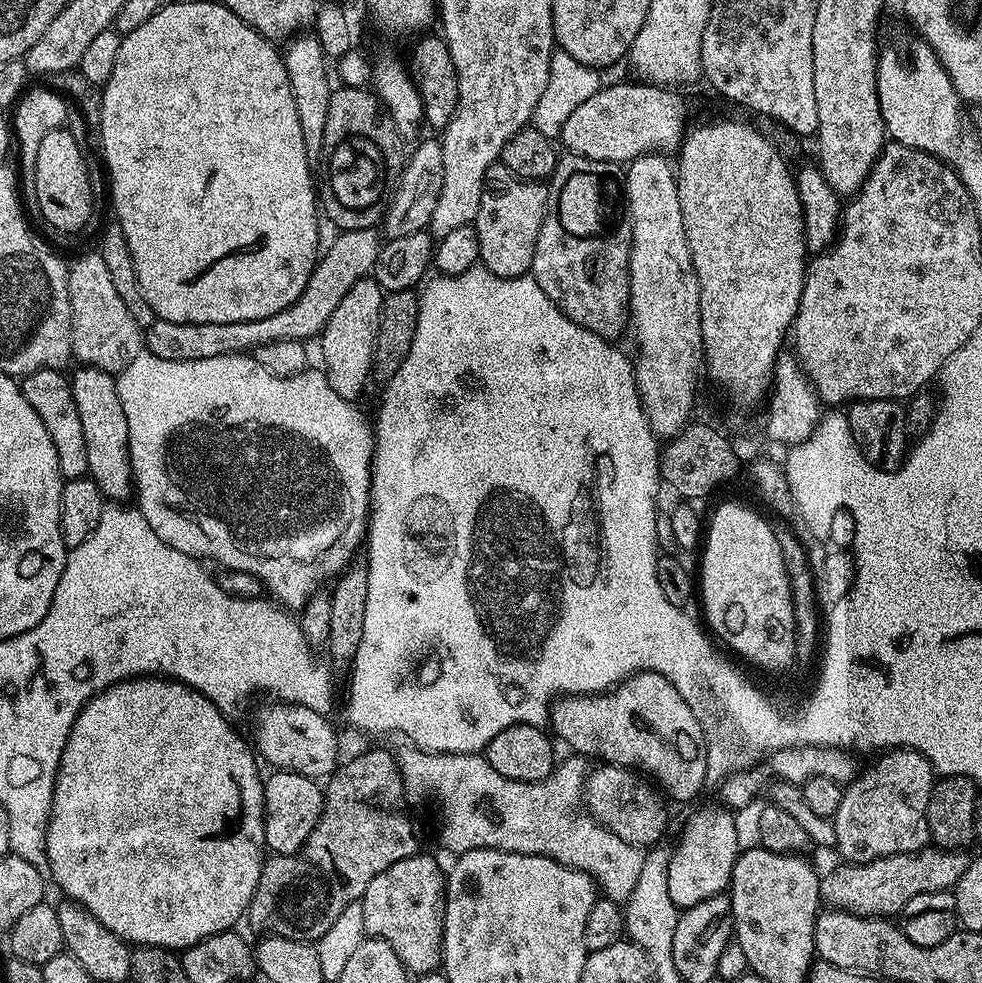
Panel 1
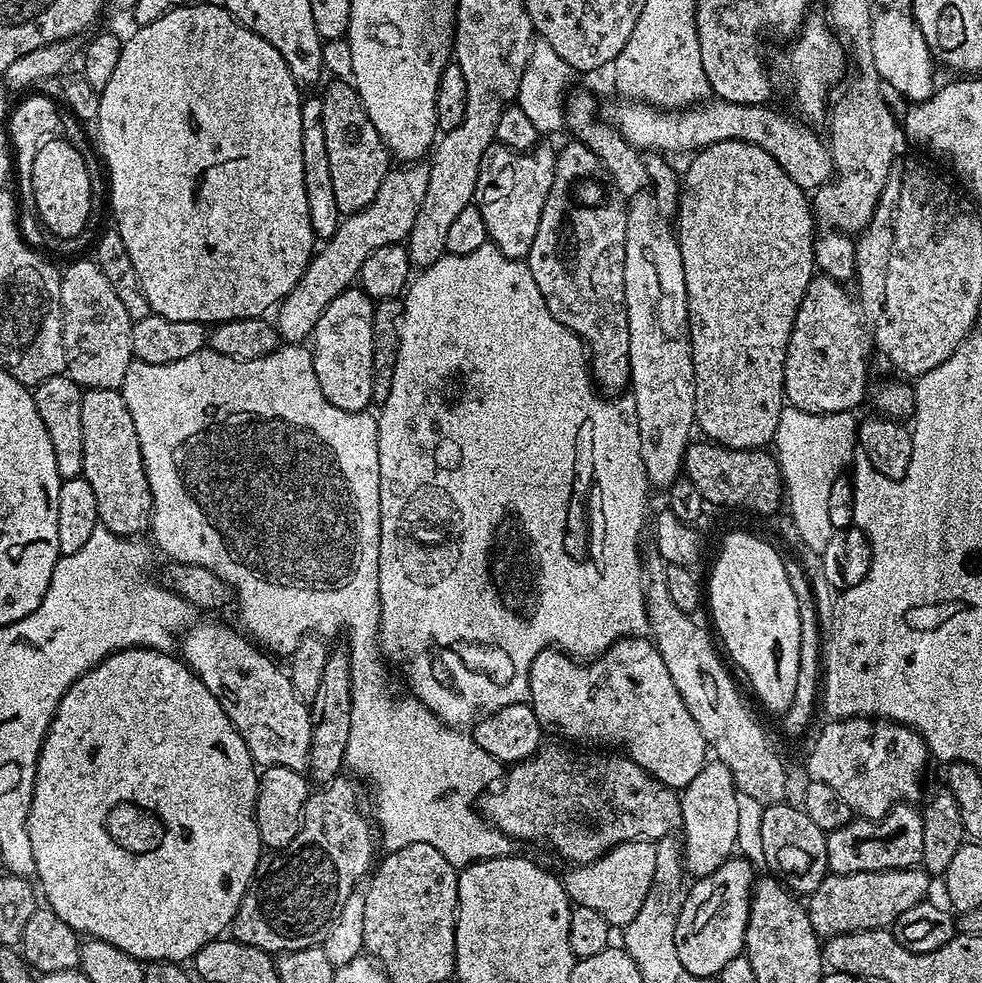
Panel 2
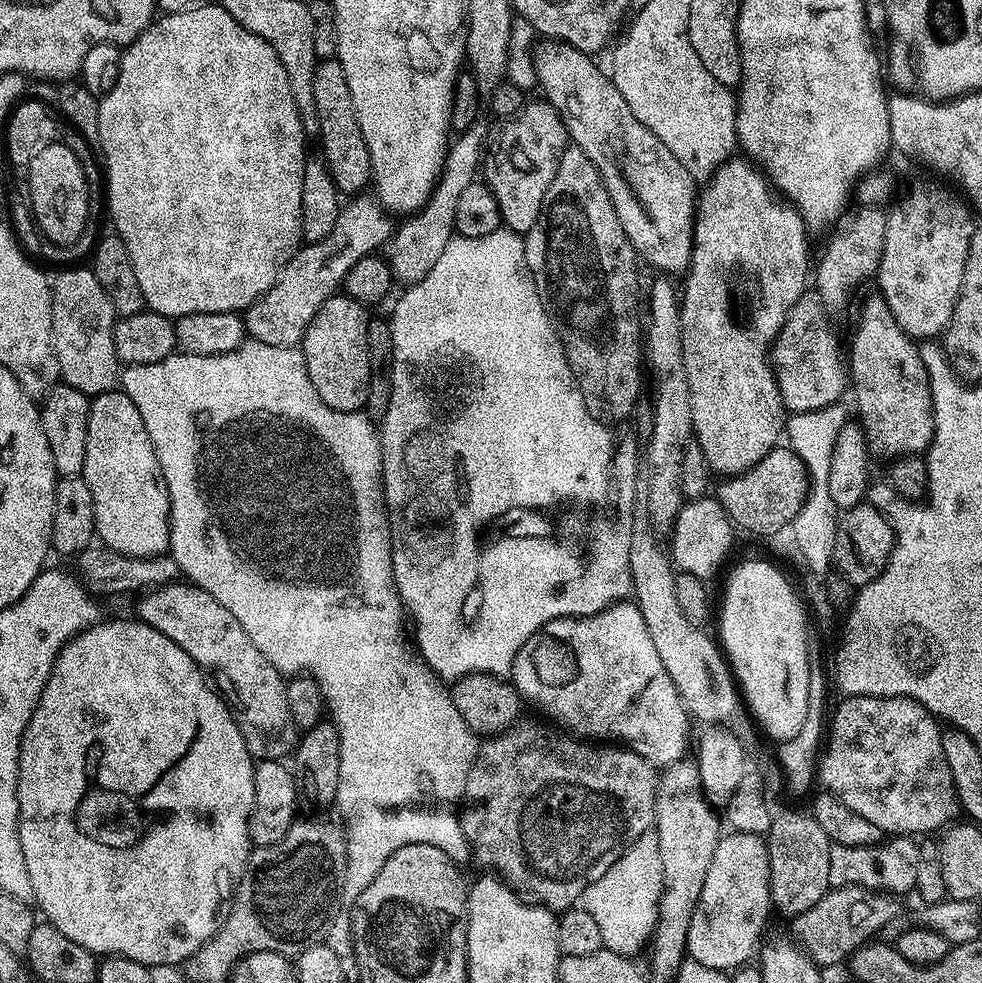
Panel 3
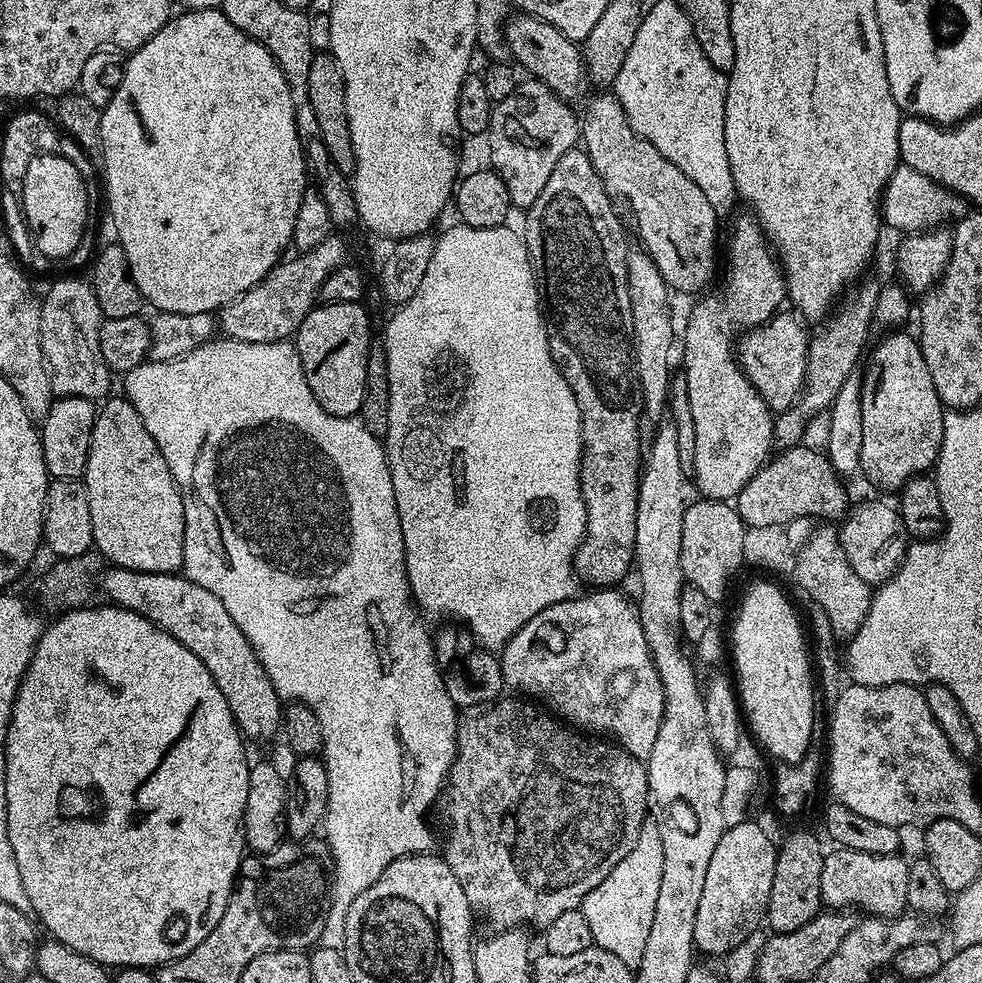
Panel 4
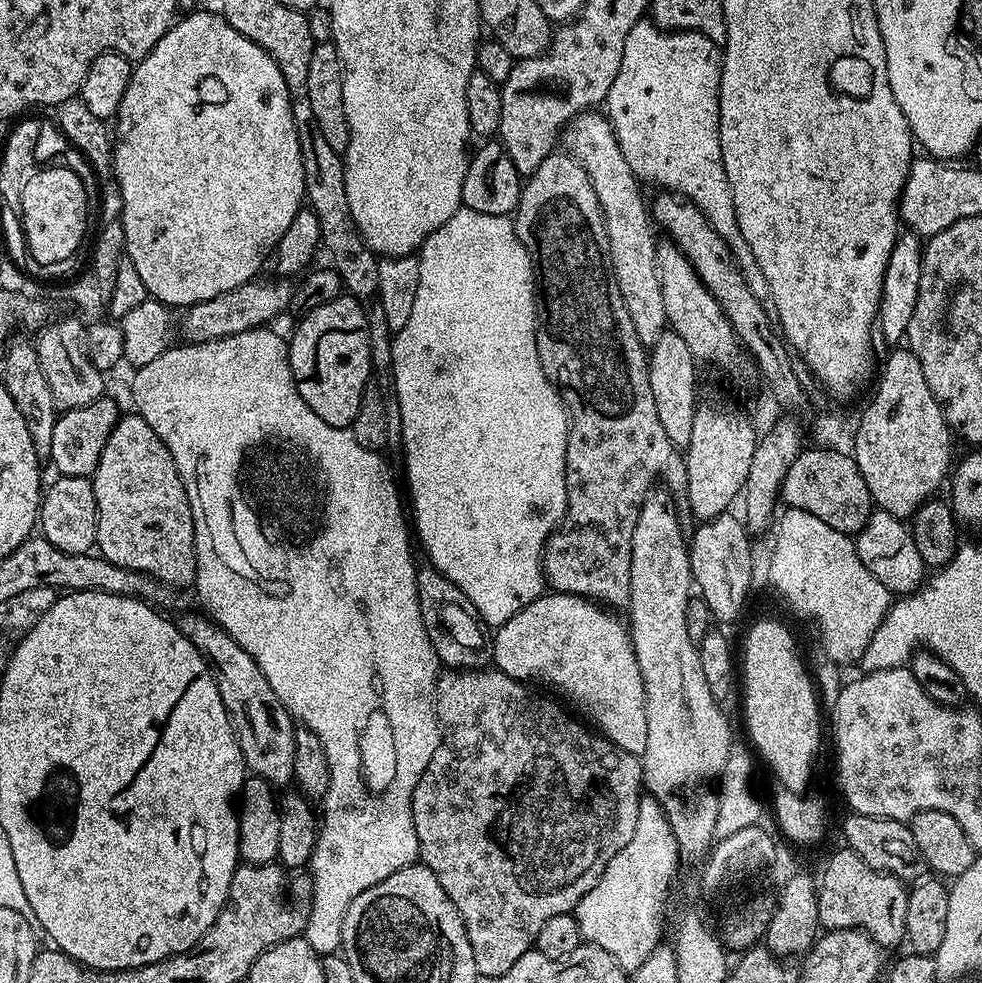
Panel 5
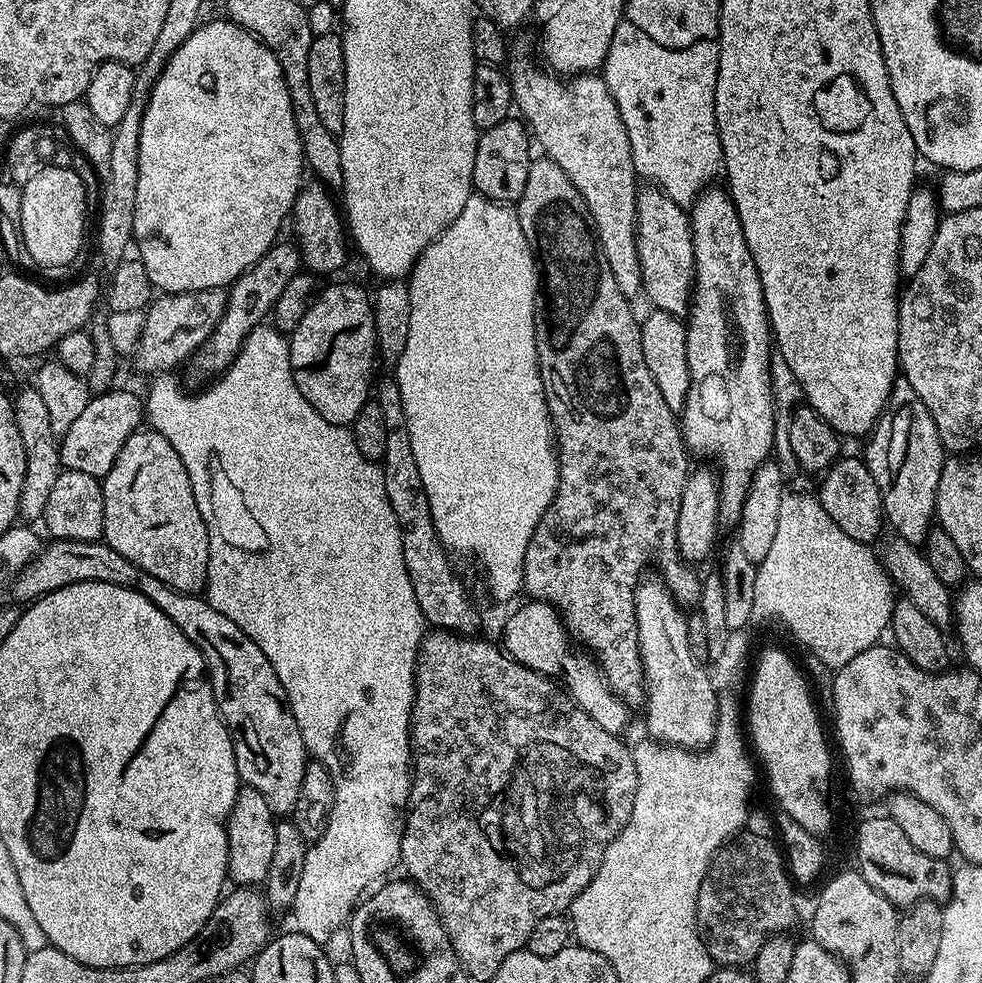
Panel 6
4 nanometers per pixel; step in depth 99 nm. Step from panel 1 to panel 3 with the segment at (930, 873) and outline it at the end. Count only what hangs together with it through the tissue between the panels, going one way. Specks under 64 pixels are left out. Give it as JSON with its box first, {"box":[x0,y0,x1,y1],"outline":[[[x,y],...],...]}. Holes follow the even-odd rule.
{"box":[798,888,900,966],"outline":[[[832,888],[822,898],[818,898],[818,902],[814,902],[814,906],[810,906],[810,910],[806,910],[798,917],[800,924],[800,940],[808,957],[812,959],[817,966],[825,966],[824,964],[840,964],[849,959],[857,948],[861,947],[862,941],[871,932],[876,932],[879,928],[884,927],[890,920],[894,919],[900,912],[900,904],[895,895],[886,892],[874,892],[871,888]]]}

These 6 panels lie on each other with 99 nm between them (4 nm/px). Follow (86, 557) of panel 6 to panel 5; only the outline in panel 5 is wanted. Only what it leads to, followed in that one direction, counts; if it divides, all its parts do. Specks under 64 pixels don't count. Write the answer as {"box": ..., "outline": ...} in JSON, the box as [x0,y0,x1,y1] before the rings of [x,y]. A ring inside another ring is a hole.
{"box":[178,614,297,786],"outline":[[[204,614],[199,615],[182,617],[178,620],[178,627],[208,663],[218,686],[218,694],[222,694],[222,702],[236,730],[236,741],[240,743],[245,769],[273,786],[291,785],[297,725],[282,702],[278,702],[278,694],[270,690],[270,682],[266,682],[266,674],[262,674],[258,662],[254,662],[254,658],[215,620]]]}

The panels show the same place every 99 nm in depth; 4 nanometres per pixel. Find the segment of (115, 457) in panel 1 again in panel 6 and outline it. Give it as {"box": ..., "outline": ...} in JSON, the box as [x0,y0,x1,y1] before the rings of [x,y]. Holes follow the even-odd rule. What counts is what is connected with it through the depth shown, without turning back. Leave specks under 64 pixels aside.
{"box":[102,427,208,593],"outline":[[[141,427],[126,438],[126,446],[118,450],[118,458],[114,458],[114,466],[110,466],[102,483],[103,543],[174,590],[203,593],[208,582],[208,531],[178,450],[151,427]]]}

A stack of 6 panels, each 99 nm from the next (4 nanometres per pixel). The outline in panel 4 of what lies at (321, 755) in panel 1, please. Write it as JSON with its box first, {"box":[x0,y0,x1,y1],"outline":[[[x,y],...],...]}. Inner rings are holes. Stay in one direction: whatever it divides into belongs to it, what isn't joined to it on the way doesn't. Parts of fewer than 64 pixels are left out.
{"box":[98,566,282,741],"outline":[[[108,566],[99,577],[98,588],[101,593],[105,592],[112,599],[109,601],[115,607],[142,614],[142,618],[154,622],[154,626],[158,626],[166,634],[178,638],[178,642],[182,642],[186,650],[193,652],[202,661],[206,670],[210,670],[214,682],[218,682],[218,690],[222,690],[230,706],[236,727],[249,741],[272,740],[276,736],[276,731],[278,733],[281,731],[282,701],[279,694],[274,690],[262,662],[258,662],[250,642],[246,642],[246,634],[238,630],[238,625],[234,622],[234,618],[230,618],[226,606],[222,606],[222,602],[218,602],[218,598],[214,598],[214,594],[210,594],[206,586],[198,586],[198,582],[174,572],[139,572],[129,568]]]}

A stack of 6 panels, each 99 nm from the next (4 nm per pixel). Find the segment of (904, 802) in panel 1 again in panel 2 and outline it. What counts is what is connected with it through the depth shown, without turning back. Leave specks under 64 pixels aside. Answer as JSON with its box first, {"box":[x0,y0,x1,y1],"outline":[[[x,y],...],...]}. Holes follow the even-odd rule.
{"box":[827,802,923,874],"outline":[[[912,802],[896,804],[881,820],[852,818],[843,827],[827,833],[829,873],[858,874],[917,867],[922,858],[923,815],[916,807]]]}

